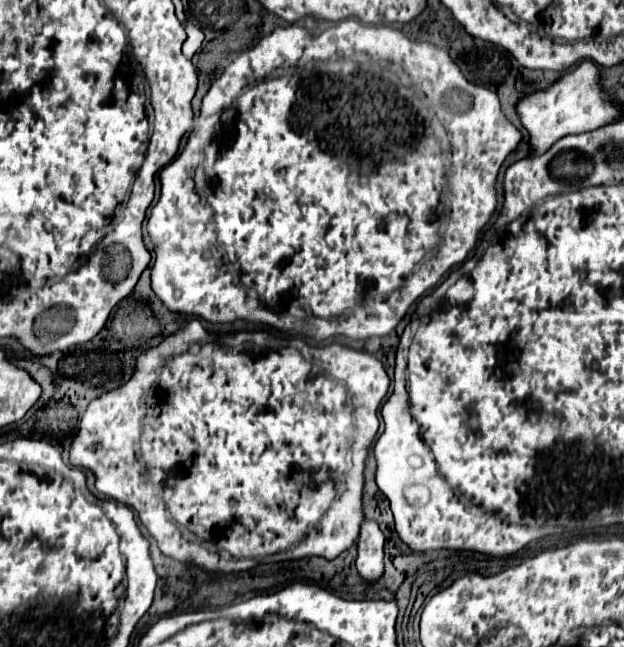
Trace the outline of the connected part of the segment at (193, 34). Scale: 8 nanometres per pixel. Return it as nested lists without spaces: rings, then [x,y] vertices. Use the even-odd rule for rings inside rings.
[[[190,28],[190,30],[188,30],[188,38],[186,38],[184,46],[182,46],[182,54],[190,60],[190,58],[196,54],[196,50],[200,48],[202,40],[204,40],[204,34],[202,34],[200,30],[196,30],[196,28]]]

